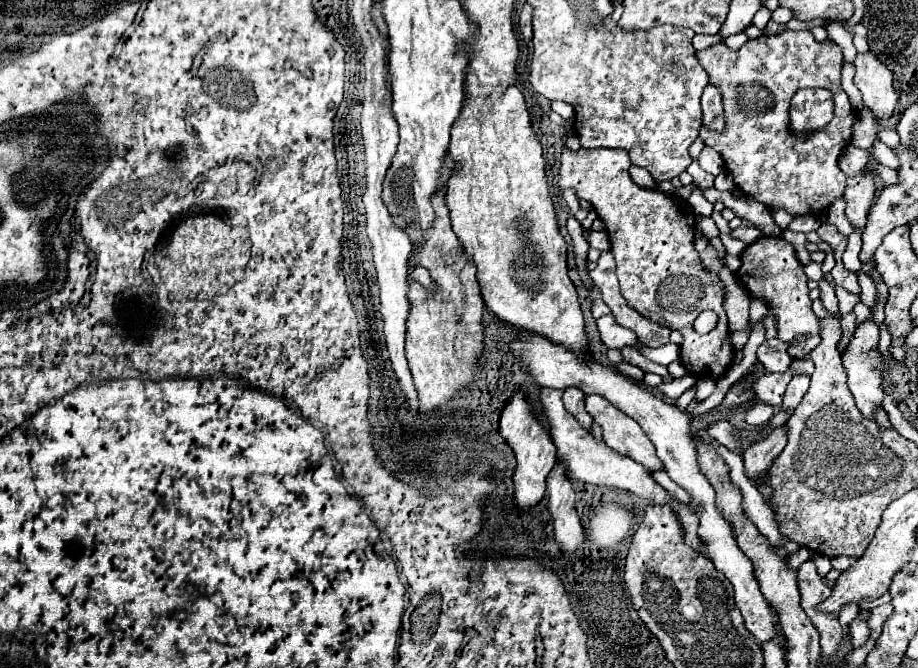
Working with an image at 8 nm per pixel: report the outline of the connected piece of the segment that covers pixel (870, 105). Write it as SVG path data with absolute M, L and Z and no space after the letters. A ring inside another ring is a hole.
M873 53L857 55L855 69L857 73L853 81L861 91L863 105L873 113L877 121L889 119L897 103L891 71Z

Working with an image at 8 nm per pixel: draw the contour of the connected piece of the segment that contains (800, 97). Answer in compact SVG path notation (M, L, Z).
M799 89L791 99L791 129L795 135L823 127L833 119L833 95L825 89Z

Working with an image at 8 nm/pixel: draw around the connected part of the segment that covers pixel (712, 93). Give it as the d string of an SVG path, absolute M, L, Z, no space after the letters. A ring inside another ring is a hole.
M707 85L705 93L701 97L701 107L703 107L703 125L713 127L715 131L723 131L725 119L723 119L723 103L717 87Z

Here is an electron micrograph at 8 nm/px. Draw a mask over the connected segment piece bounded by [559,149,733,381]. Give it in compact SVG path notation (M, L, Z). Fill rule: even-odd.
M565 149L561 155L561 175L559 175L559 185L561 189L575 189L581 199L593 205L597 211L599 219L607 225L607 233L611 239L611 251L617 261L617 277L619 277L619 287L621 295L627 299L627 303L639 311L643 317L665 325L669 329L679 331L685 341L681 345L681 363L685 369L697 377L697 379L713 379L717 381L733 361L733 345L729 339L729 329L727 329L727 315L723 309L723 283L719 281L717 273L711 273L703 269L699 253L693 247L695 233L693 233L693 209L689 203L681 197L667 195L659 189L643 189L635 185L629 177L629 155L621 149L579 149L579 151L569 151ZM605 179L613 179L609 187L605 189ZM701 311L715 311L719 321L715 329L707 335L699 335L693 329L693 321Z

